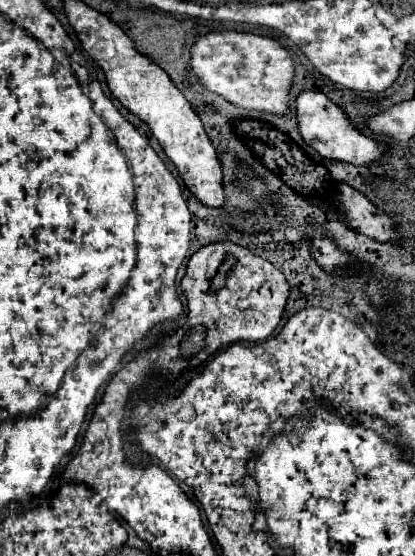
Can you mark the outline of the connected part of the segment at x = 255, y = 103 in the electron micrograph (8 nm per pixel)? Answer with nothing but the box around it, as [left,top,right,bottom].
[190,31,294,117]

